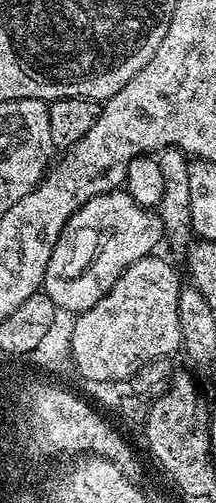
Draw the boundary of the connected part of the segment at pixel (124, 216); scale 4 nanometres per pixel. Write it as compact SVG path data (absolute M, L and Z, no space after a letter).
M124 188L93 197L64 226L48 262L43 293L59 311L82 313L94 307L128 267L136 260L149 257L164 239L159 213L138 204Z

